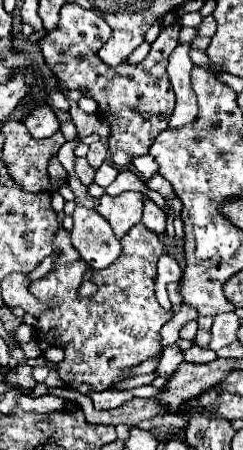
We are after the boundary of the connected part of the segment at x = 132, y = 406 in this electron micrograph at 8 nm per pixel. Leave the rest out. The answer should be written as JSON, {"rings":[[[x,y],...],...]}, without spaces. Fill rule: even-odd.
{"rings":[[[37,383],[34,391],[19,390],[30,397],[53,394],[82,403],[82,409],[84,409],[88,425],[114,425],[114,427],[116,425],[138,425],[142,419],[152,419],[156,415],[166,415],[166,411],[162,411],[162,405],[156,405],[156,401],[152,401],[152,399],[132,399],[132,401],[128,401],[128,403],[116,407],[116,409],[98,411],[90,403],[88,396],[70,391],[66,387],[50,389],[44,383]]]}

